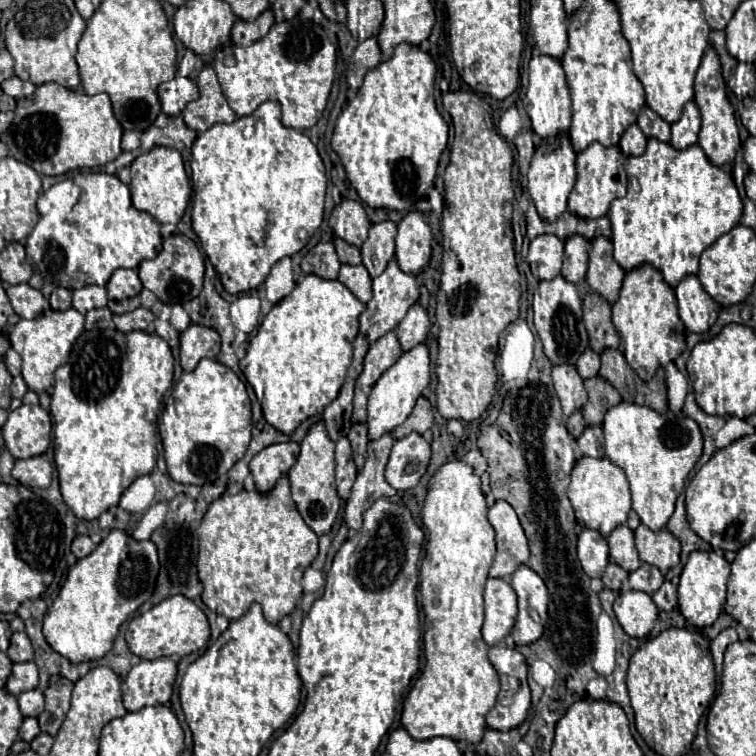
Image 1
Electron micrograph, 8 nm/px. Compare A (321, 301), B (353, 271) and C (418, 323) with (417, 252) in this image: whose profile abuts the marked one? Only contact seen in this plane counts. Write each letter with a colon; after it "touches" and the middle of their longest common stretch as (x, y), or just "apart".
A: apart
B: apart
C: apart

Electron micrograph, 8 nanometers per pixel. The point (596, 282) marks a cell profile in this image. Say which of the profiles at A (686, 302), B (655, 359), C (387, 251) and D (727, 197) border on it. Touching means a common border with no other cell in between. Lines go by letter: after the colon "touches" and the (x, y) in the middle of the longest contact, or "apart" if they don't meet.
A: apart
B: touches (620, 288)
C: apart
D: touches (614, 256)

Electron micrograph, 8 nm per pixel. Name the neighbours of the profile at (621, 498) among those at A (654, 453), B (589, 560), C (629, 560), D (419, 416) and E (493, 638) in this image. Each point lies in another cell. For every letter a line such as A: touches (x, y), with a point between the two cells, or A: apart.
A: touches (624, 474)
B: touches (595, 529)
C: touches (614, 528)
D: apart
E: apart

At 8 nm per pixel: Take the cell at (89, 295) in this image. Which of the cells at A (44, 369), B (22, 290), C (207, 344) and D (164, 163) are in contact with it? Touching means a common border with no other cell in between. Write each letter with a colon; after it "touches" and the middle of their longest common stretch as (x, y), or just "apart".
A: touches (78, 311)
B: apart
C: apart
D: apart

